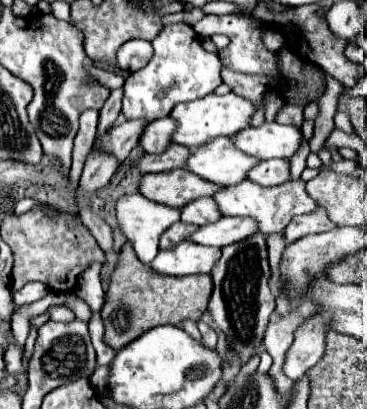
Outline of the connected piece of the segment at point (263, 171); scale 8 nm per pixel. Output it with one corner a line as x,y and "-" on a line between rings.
266,160
258,162
254,170
248,172
248,178
260,186
284,184
290,178
290,164
286,160

